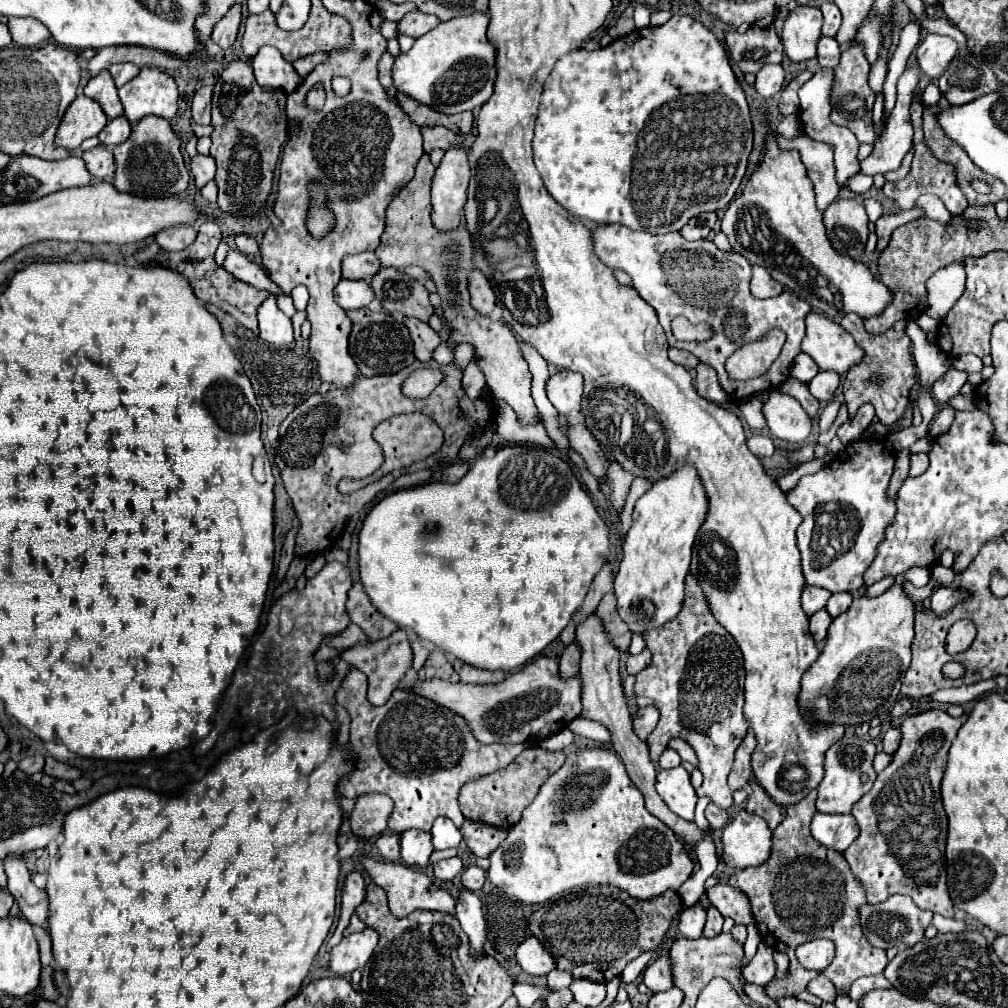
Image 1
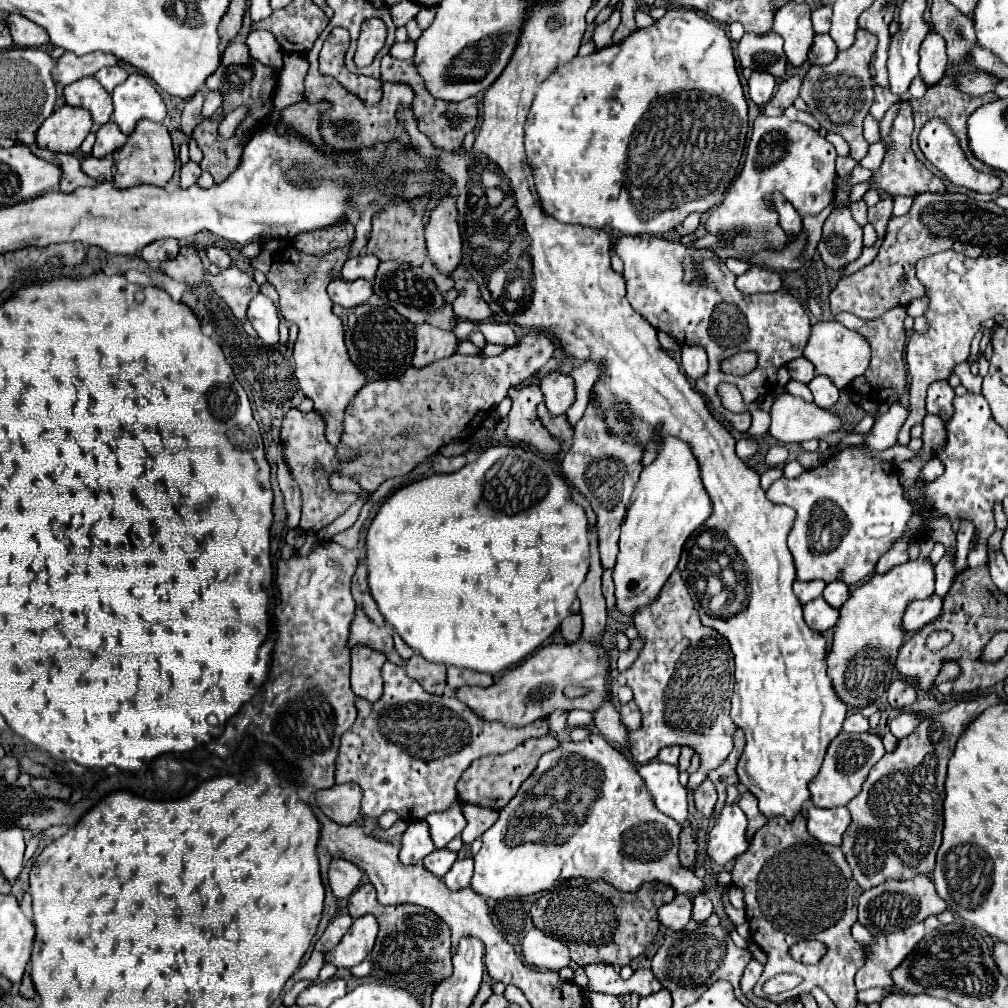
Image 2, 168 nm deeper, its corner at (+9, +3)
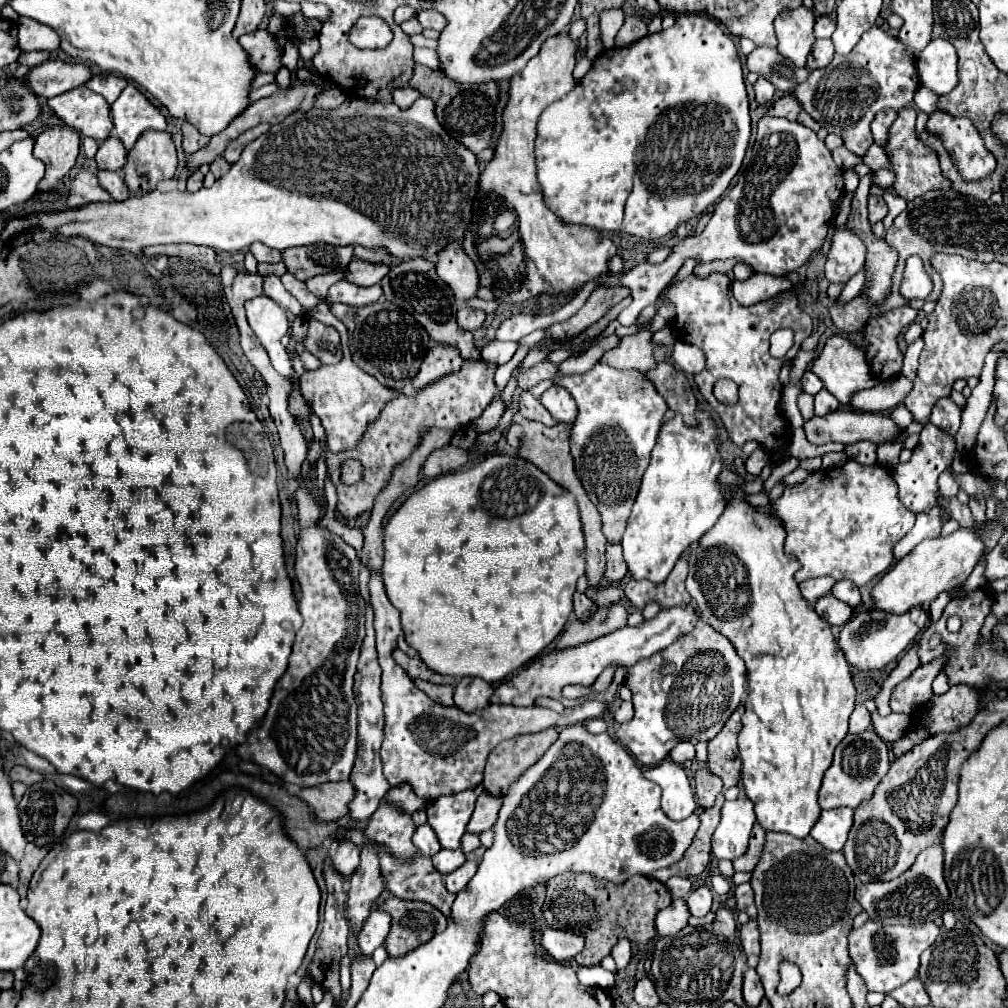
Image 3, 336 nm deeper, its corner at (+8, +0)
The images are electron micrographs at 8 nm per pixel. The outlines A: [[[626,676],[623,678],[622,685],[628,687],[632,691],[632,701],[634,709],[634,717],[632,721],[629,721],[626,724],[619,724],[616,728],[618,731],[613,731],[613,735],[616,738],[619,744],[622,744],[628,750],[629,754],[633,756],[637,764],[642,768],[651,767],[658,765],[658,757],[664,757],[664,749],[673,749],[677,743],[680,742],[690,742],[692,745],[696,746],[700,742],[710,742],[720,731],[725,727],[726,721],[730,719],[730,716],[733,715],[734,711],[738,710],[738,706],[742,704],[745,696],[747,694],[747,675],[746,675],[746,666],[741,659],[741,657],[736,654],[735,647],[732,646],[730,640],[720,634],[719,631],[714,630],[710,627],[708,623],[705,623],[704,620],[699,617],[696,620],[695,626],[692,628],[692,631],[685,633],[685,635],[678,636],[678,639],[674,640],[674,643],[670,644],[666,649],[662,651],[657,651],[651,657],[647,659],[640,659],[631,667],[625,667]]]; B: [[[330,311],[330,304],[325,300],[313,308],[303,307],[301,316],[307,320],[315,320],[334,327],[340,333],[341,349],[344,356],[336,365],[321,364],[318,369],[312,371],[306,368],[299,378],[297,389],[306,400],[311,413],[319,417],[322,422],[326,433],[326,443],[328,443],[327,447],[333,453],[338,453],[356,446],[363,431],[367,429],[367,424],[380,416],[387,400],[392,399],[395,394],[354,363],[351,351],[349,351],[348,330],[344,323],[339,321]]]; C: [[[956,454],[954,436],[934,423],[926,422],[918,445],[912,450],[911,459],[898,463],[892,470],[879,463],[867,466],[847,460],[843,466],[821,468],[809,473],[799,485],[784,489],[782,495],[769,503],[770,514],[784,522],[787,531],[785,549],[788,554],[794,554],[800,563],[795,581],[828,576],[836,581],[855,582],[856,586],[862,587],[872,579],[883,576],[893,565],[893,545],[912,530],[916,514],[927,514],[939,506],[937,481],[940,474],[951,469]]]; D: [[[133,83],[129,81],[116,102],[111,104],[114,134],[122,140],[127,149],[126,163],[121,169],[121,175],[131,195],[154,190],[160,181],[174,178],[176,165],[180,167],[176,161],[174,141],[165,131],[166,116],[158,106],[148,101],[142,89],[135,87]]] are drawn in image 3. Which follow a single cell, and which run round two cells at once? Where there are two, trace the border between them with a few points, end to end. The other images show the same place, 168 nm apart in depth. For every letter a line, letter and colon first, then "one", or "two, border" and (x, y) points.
A: one
B: one
C: two, border (892, 470), (890, 474), (896, 483), (897, 499), (915, 514)
D: two, border (164, 130), (147, 129), (127, 150)

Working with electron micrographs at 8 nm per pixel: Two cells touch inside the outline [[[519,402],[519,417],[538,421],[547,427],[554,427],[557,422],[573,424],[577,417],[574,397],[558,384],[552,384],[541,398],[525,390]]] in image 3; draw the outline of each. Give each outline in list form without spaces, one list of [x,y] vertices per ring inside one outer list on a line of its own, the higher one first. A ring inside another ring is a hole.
[[[552,384],[547,391],[541,395],[539,401],[546,407],[549,415],[557,422],[573,424],[577,417],[577,405],[565,387],[558,384]]]
[[[529,390],[521,393],[519,402],[519,417],[538,421],[547,427],[554,427],[557,424],[557,421],[552,418],[552,415],[549,415],[546,407],[539,401],[539,398],[534,397]]]

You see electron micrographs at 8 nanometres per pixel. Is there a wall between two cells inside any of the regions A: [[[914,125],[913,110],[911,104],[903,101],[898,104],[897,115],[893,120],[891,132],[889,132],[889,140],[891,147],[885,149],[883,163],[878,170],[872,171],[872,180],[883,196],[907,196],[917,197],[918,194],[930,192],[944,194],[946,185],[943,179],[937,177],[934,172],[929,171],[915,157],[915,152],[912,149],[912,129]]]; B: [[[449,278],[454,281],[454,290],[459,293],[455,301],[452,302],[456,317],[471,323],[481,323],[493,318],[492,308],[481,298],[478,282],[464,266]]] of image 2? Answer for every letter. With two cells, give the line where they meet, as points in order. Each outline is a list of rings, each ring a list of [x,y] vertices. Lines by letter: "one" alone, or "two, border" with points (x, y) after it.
A: one
B: one

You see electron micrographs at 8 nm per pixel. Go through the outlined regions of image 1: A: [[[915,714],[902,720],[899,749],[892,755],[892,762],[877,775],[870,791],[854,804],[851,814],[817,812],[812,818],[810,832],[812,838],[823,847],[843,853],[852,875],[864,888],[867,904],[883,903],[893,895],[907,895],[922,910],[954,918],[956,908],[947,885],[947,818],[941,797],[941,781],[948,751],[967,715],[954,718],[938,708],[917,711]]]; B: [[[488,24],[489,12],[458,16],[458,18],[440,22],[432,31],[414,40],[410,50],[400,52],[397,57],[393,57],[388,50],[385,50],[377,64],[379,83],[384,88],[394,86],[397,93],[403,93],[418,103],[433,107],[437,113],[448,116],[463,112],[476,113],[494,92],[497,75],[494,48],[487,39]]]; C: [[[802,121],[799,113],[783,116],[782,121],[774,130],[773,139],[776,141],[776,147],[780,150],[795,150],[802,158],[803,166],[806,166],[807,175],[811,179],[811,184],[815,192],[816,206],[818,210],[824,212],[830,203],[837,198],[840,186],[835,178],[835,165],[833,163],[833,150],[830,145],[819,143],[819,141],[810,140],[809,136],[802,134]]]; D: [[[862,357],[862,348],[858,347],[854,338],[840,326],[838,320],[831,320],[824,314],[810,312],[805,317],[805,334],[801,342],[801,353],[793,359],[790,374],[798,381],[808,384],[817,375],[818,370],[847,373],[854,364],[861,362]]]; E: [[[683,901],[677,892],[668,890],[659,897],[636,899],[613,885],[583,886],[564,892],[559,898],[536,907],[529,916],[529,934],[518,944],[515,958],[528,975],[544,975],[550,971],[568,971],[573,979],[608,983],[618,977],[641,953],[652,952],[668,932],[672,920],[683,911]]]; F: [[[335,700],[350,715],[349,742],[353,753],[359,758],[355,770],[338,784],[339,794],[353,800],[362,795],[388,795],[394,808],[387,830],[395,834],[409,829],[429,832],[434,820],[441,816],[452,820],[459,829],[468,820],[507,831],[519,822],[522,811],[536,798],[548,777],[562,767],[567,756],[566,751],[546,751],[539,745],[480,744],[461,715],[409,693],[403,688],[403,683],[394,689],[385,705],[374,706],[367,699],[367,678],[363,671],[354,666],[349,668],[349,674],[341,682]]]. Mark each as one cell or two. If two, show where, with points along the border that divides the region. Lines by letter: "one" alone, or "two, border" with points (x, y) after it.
A: two, border (851, 814), (858, 825), (858, 833), (843, 852)
B: two, border (395, 57), (390, 67), (390, 77), (393, 85)
C: two, border (774, 133), (779, 133), (787, 139), (795, 138), (801, 134)
D: two, border (801, 352), (805, 352), (819, 369)
E: two, border (530, 935), (553, 958), (555, 969)
F: two, border (526, 746), (506, 766), (469, 781), (458, 792), (458, 808), (465, 819)

